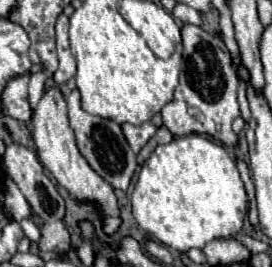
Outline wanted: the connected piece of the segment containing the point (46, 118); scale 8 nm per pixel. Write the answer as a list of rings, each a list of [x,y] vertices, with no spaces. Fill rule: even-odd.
[[[59,87],[45,89],[37,109],[33,111],[31,121],[33,121],[33,141],[37,145],[39,161],[43,163],[43,167],[51,171],[51,175],[57,179],[57,183],[63,185],[71,193],[71,197],[81,199],[81,201],[95,201],[95,205],[101,209],[101,213],[105,217],[105,227],[103,227],[105,233],[113,233],[121,223],[113,187],[103,177],[99,177],[89,167],[85,157],[79,153],[79,149],[75,145],[73,129],[69,127],[69,119],[67,119],[67,103],[65,103],[65,97],[59,91]]]

